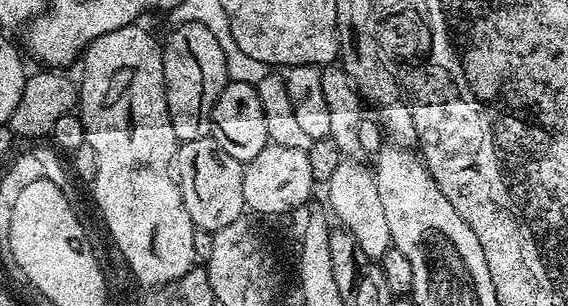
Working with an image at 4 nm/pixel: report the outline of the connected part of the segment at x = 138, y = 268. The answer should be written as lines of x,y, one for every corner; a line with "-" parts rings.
133,23
118,27
118,31
110,31
88,44
82,54
84,74
78,77
78,115
86,131
86,144
94,147
98,159
98,175
90,183
90,189
100,208
100,217
121,253
123,264
132,270
133,278
147,287
159,287
177,282
197,264
198,230
192,224
190,211
186,211
186,203
182,203
174,176
178,142
166,107
162,45
142,26

